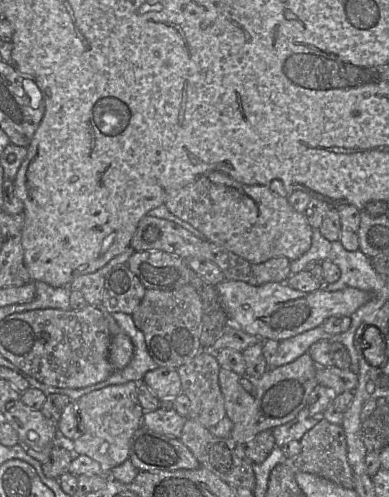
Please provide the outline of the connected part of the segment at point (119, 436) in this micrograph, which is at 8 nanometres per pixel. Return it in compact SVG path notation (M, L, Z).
M138 382L107 386L83 395L76 401L84 431L69 444L75 455L85 455L98 462L107 472L129 458L130 440L142 427L144 410L138 399Z

